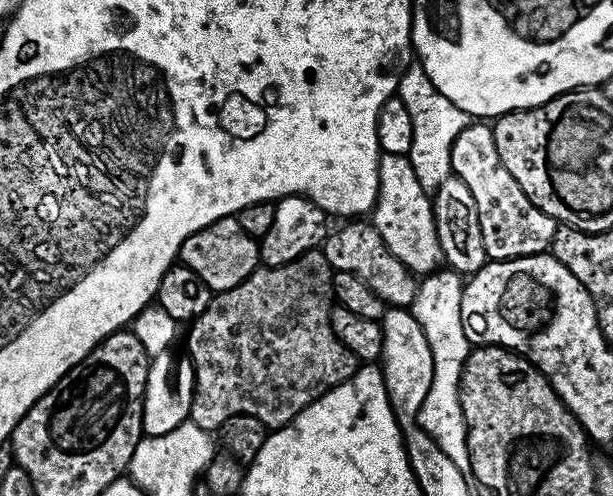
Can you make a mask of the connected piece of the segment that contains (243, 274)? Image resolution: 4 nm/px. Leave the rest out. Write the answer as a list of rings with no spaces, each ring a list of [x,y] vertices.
[[[236,216],[224,217],[192,235],[181,244],[180,264],[186,265],[214,294],[235,288],[259,269],[259,245],[243,227],[239,227]]]

